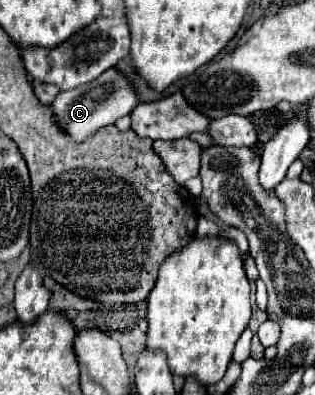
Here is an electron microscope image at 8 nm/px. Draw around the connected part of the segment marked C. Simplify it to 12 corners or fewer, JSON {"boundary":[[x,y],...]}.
{"boundary":[[117,69],[53,99],[75,143],[129,115],[135,91]]}

